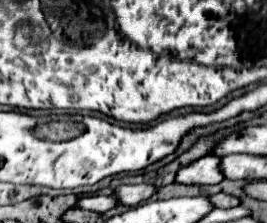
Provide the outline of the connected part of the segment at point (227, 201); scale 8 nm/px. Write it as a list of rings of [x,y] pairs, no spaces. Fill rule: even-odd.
[[[216,193],[216,195],[208,195],[208,199],[212,201],[214,207],[234,207],[240,203],[238,197],[232,197],[232,195],[226,195],[226,193]]]

